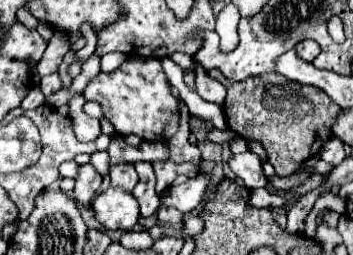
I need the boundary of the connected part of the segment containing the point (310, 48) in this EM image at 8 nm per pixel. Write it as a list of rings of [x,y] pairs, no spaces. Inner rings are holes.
[[[306,39],[306,41],[300,41],[300,43],[296,45],[296,53],[298,53],[298,57],[304,59],[304,61],[314,61],[314,57],[320,53],[320,45],[318,45],[316,41]]]

